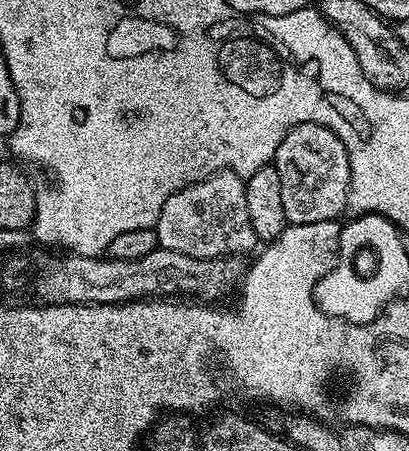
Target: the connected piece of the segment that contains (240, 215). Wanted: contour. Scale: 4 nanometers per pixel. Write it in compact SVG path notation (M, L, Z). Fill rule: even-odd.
M216 171L203 181L169 195L157 218L155 228L160 250L183 253L200 259L223 259L244 256L244 251L258 246L257 234L247 214L245 180L233 171Z

